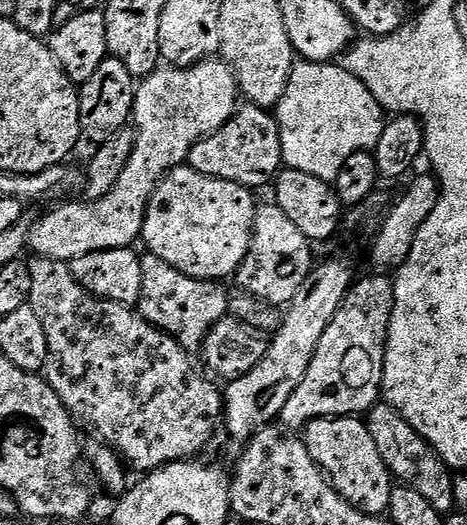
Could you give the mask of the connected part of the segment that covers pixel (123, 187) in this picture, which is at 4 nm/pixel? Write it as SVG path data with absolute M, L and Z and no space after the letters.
M213 57L203 63L195 63L193 67L161 66L139 80L136 88L136 104L132 106L136 144L134 153L130 153L130 161L126 161L126 169L122 169L122 177L118 177L118 185L106 197L80 203L64 203L56 207L37 227L30 231L30 247L36 255L57 259L68 263L78 257L86 257L86 253L132 247L141 238L144 230L144 218L148 212L148 201L158 186L175 167L187 164L190 149L198 141L218 133L226 121L238 110L238 84L232 68L219 58Z

